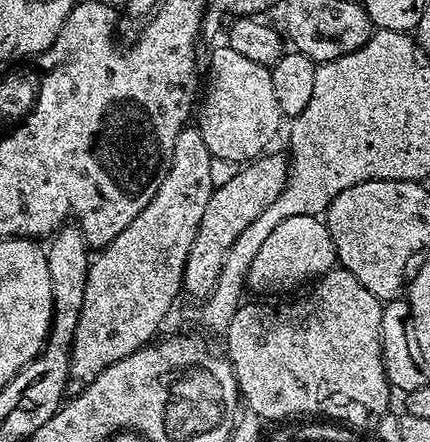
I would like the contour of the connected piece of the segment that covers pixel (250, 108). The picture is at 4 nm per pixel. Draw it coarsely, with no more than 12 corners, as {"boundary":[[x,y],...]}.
{"boundary":[[226,45],[198,117],[212,158],[262,156],[283,123],[270,68]]}

